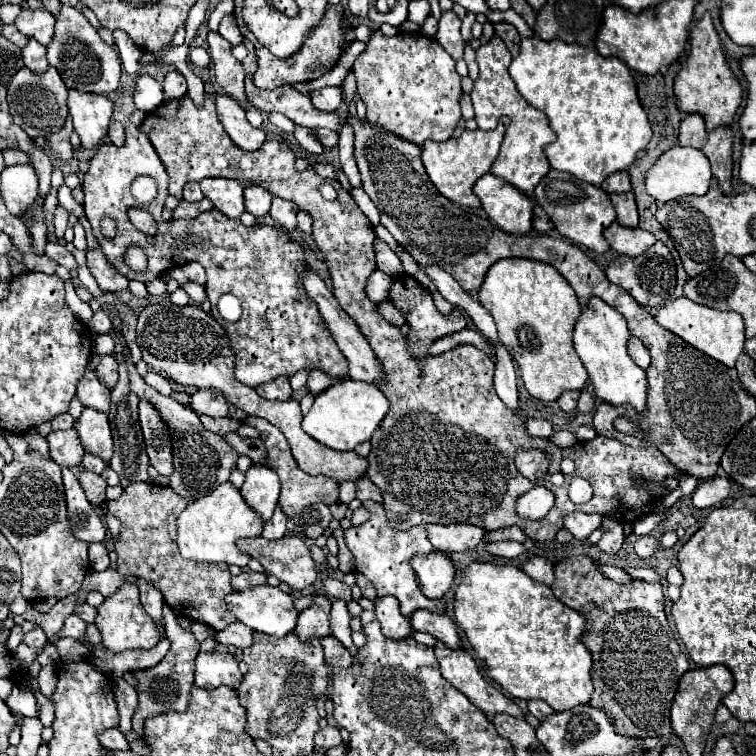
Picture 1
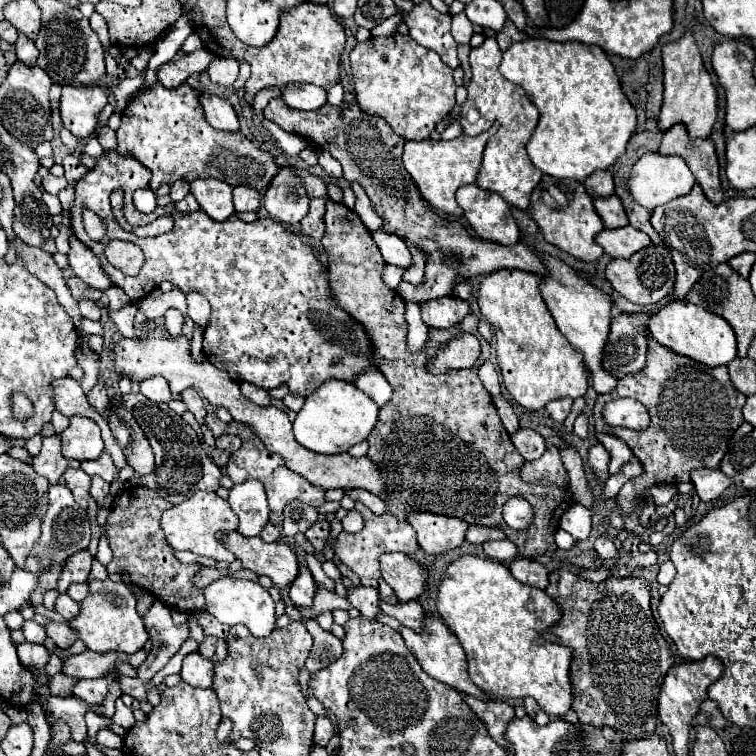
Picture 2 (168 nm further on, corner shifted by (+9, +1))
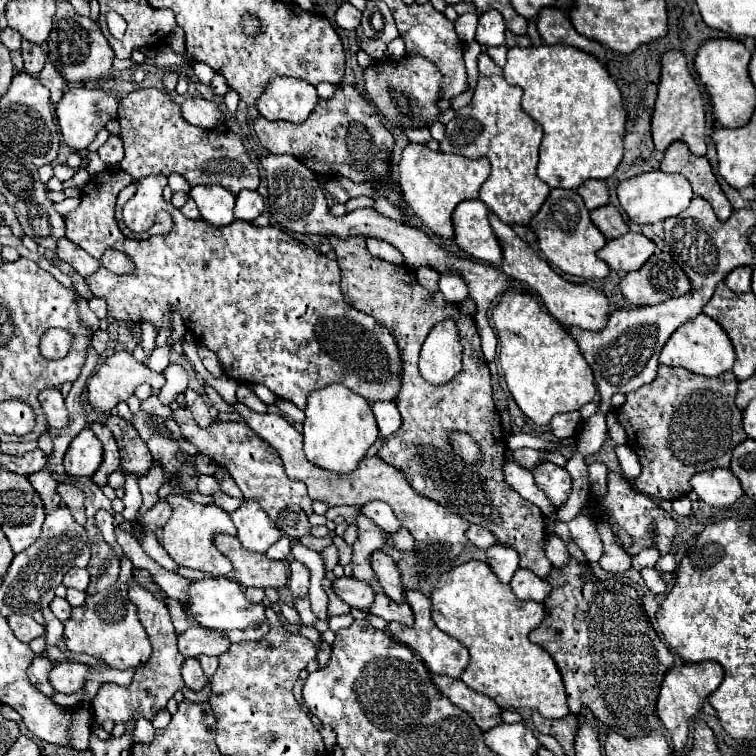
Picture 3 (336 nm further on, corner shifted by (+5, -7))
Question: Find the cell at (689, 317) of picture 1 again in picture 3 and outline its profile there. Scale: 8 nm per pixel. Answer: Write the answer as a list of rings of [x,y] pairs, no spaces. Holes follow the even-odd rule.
[[[698,314],[696,318],[684,322],[672,336],[670,340],[664,344],[662,352],[660,352],[660,364],[668,364],[668,366],[680,366],[686,368],[694,374],[702,374],[702,376],[720,376],[726,370],[732,370],[734,366],[734,350],[732,350],[732,342],[726,334],[726,330],[712,318],[708,318],[706,314]]]

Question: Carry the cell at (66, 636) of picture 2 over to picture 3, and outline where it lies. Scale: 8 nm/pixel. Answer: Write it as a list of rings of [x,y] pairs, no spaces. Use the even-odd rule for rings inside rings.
[[[16,614],[16,616],[10,616],[10,628],[14,632],[16,638],[20,638],[22,642],[32,642],[34,638],[40,638],[46,634],[46,628],[38,622],[34,622],[32,616],[22,616],[22,614]]]

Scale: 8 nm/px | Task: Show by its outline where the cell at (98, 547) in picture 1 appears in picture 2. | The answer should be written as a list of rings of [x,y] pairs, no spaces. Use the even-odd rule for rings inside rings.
[[[86,550],[74,554],[68,558],[68,562],[62,568],[62,574],[58,578],[58,592],[66,592],[66,588],[72,582],[86,582],[90,576],[90,566],[92,566],[92,556],[88,556]]]

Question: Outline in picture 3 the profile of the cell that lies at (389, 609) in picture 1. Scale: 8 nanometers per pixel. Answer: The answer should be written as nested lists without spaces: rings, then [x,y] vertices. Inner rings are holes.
[[[336,578],[332,584],[334,592],[352,608],[358,608],[362,612],[368,612],[372,602],[374,602],[374,590],[372,586],[366,586],[364,582],[356,578]]]

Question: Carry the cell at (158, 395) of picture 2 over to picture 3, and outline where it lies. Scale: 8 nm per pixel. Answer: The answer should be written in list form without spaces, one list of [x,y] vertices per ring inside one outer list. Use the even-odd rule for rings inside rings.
[[[170,364],[166,368],[166,372],[164,372],[164,376],[166,376],[166,384],[158,392],[158,400],[168,406],[168,404],[172,404],[176,400],[178,394],[182,394],[186,390],[188,374],[186,374],[186,370],[182,366]]]

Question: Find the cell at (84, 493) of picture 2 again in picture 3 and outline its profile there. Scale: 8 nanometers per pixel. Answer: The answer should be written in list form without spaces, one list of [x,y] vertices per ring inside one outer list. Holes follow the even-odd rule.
[[[58,484],[58,494],[62,496],[62,502],[72,510],[72,516],[82,526],[86,524],[86,512],[84,512],[84,492],[72,484]]]

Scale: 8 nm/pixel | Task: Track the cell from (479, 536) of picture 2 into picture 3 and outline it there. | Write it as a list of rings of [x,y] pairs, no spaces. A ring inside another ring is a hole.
[[[470,526],[468,530],[466,530],[466,538],[474,544],[474,546],[478,546],[478,548],[490,548],[490,546],[494,546],[494,544],[498,544],[496,542],[496,538],[494,538],[494,534],[490,534],[484,526]]]

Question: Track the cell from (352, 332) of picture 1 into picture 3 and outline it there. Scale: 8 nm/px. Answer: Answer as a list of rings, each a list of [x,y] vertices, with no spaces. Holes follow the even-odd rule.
[[[372,402],[372,410],[374,410],[374,416],[376,416],[376,422],[378,422],[378,430],[380,430],[380,436],[386,438],[390,436],[392,432],[396,432],[402,424],[402,418],[400,418],[400,412],[396,408],[394,402]]]

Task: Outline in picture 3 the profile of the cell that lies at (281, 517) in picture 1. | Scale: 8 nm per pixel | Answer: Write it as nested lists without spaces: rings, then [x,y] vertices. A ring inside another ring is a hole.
[[[282,536],[278,542],[274,542],[270,548],[268,548],[268,552],[266,552],[266,556],[268,558],[274,558],[274,560],[286,560],[286,556],[290,554],[290,538],[288,536]]]

